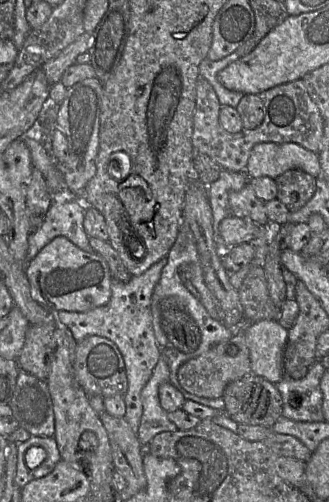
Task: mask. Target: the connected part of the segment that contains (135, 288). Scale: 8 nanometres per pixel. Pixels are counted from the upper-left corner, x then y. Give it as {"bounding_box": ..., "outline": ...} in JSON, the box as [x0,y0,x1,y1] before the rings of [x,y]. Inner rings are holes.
{"bounding_box":[55,258,166,434],"outline":[[[166,258],[161,259],[144,273],[132,276],[127,283],[113,279],[110,300],[103,306],[84,312],[59,311],[55,313],[59,326],[68,328],[77,343],[90,336],[101,336],[117,345],[124,359],[128,379],[128,390],[123,397],[126,406],[124,419],[136,434],[143,412],[142,389],[162,357],[162,348],[158,345],[153,330],[151,304],[154,288],[165,264]]]}

